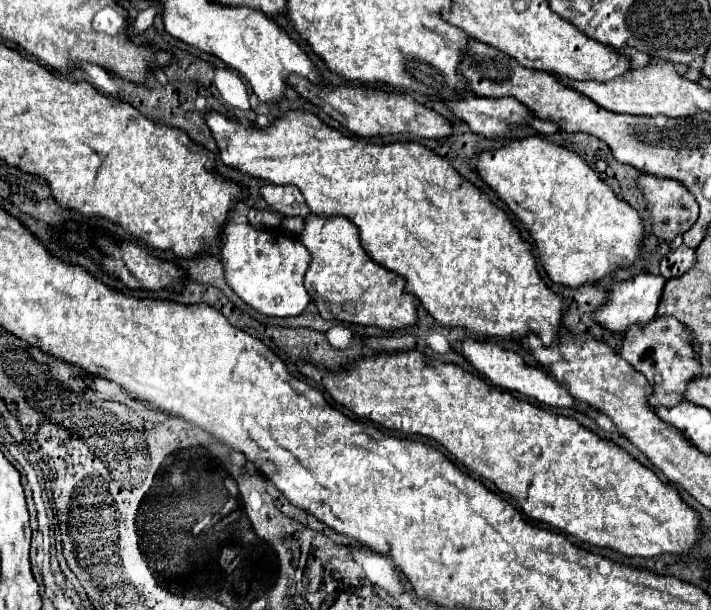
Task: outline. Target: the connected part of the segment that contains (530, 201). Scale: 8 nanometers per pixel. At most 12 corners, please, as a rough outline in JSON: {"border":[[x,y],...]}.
{"border":[[508,138],[470,168],[578,288],[638,258],[640,214],[574,152]]}

